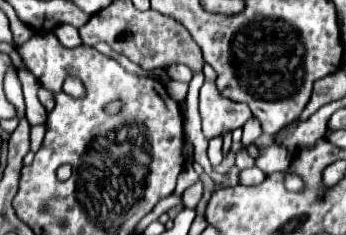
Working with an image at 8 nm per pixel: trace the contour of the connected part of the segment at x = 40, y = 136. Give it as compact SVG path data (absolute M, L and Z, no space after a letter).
M36 125L31 127L30 131L30 151L36 153L43 142L45 136L45 125Z

